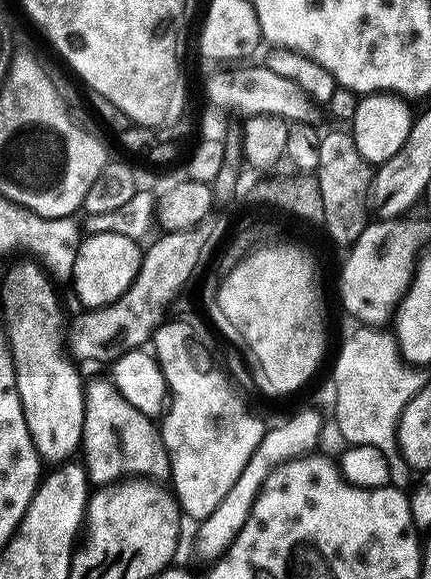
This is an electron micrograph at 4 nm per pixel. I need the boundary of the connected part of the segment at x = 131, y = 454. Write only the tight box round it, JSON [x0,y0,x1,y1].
[81,377,171,487]

